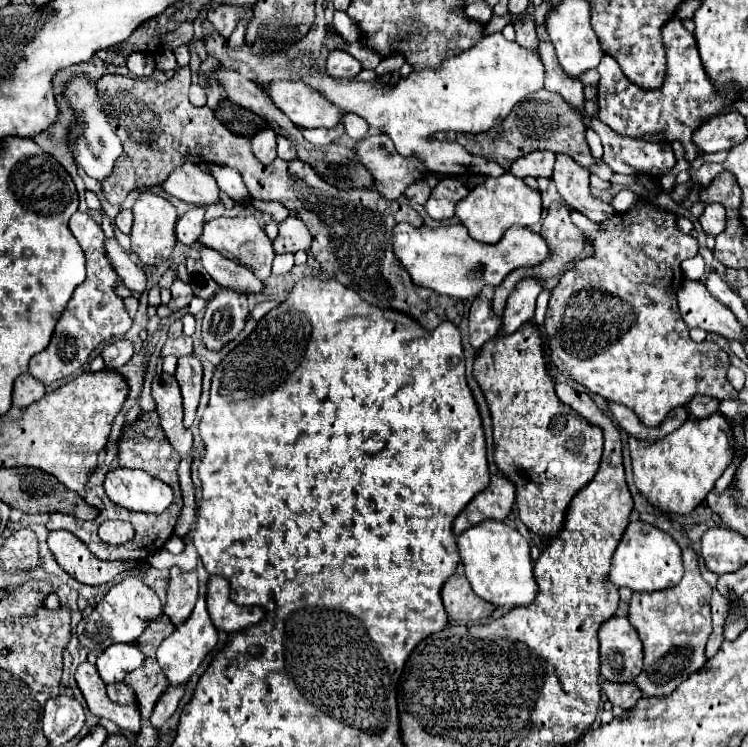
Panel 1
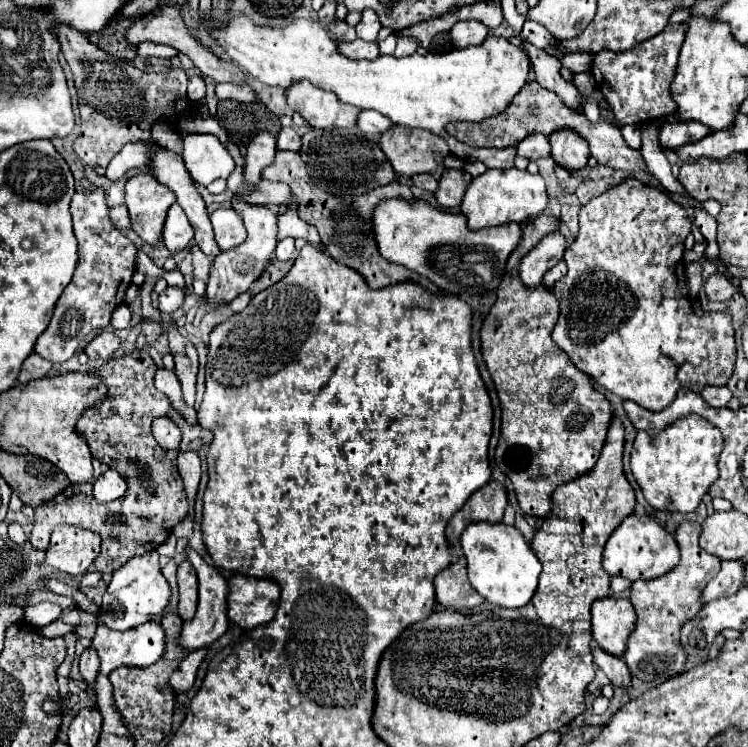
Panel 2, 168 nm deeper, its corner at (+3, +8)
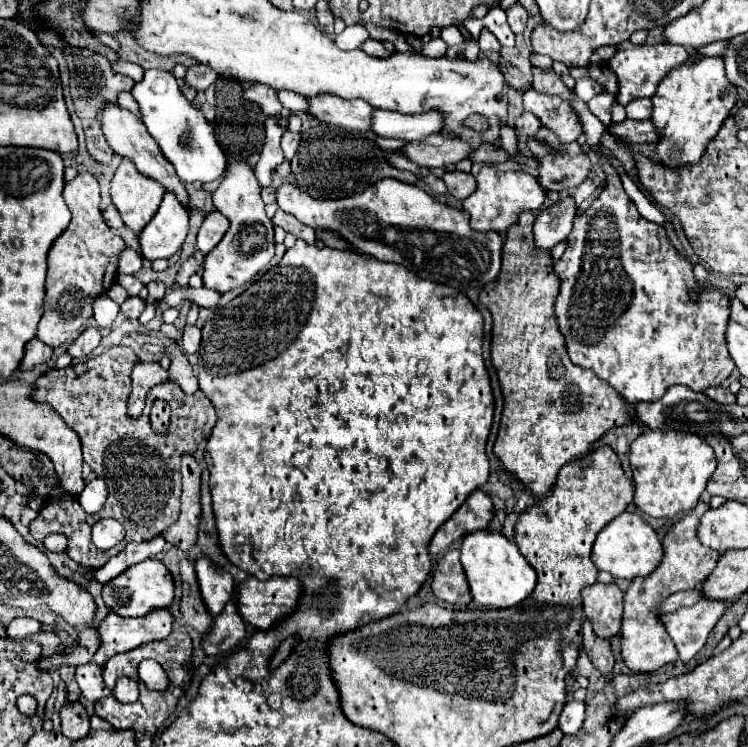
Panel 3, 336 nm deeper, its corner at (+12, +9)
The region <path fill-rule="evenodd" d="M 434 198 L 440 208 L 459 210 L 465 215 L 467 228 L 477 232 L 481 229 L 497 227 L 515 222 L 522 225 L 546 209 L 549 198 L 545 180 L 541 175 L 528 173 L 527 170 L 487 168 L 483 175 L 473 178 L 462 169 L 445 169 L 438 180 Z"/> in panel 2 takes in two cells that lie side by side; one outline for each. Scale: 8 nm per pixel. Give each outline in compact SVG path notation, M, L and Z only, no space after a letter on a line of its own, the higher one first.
M487 168L483 175L471 180L469 188L461 201L459 212L465 215L467 228L477 232L481 229L497 227L515 222L522 225L546 209L549 198L545 180L541 175L528 173L527 170Z
M464 168L445 169L439 178L439 186L434 198L440 208L459 210L463 196L474 179Z

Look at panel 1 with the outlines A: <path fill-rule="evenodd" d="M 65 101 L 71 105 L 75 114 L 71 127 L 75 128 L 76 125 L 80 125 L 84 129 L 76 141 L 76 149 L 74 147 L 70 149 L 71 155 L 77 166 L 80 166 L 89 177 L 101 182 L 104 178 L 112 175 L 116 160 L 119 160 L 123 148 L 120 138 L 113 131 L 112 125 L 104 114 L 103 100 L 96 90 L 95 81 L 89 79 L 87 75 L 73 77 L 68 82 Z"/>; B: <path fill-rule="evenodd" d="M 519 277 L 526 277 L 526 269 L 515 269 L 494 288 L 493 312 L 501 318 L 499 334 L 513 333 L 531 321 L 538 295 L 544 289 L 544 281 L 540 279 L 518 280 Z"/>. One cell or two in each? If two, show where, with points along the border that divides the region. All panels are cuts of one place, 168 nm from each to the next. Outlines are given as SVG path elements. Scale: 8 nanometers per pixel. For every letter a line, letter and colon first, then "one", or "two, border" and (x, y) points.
A: one
B: two, border (518, 280), (507, 296), (500, 317)

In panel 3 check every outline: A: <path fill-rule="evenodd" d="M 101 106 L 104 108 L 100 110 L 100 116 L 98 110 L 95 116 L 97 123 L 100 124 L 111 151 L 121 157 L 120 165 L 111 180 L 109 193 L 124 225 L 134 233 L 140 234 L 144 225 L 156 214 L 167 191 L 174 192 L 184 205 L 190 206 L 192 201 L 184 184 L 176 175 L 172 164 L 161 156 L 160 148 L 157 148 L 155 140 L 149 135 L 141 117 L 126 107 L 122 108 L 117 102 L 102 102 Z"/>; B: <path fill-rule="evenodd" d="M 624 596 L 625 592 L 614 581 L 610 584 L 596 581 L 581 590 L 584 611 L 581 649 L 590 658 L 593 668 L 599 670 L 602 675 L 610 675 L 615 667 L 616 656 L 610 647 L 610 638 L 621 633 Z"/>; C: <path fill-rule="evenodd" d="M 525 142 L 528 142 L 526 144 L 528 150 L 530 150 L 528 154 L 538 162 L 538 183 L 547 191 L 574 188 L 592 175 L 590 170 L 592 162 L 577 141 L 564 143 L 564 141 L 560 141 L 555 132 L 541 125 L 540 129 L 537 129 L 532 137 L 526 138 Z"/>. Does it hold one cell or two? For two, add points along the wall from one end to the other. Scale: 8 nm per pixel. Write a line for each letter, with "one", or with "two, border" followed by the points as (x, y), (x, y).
A: two, border (121, 158), (127, 157), (140, 171), (155, 179), (166, 191)
B: two, border (584, 618), (586, 617), (589, 620), (591, 628), (597, 635), (609, 639)
C: one

